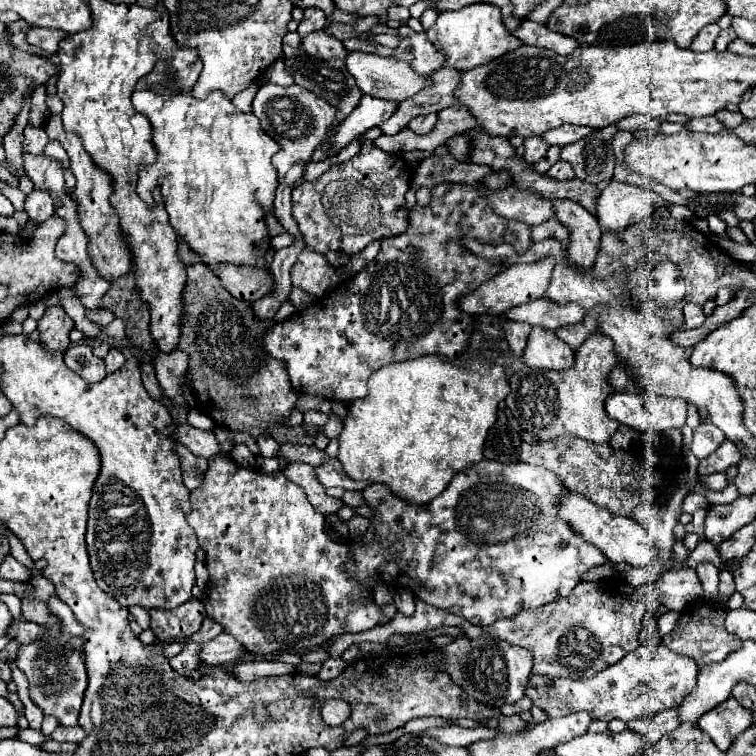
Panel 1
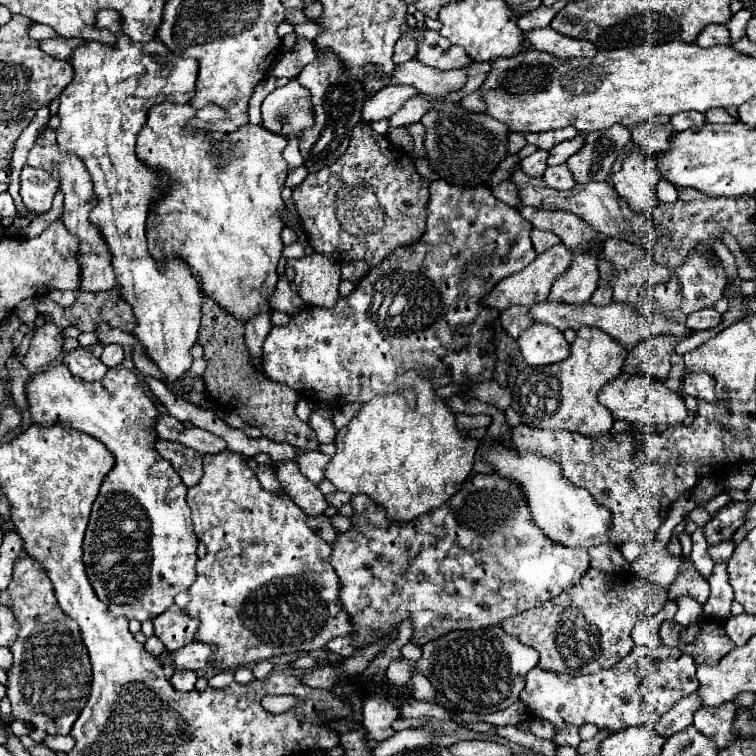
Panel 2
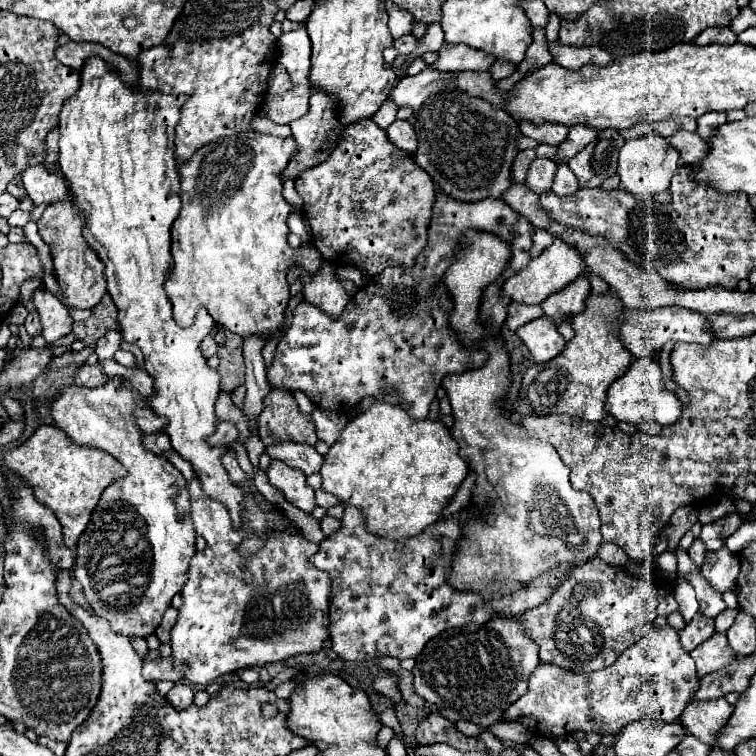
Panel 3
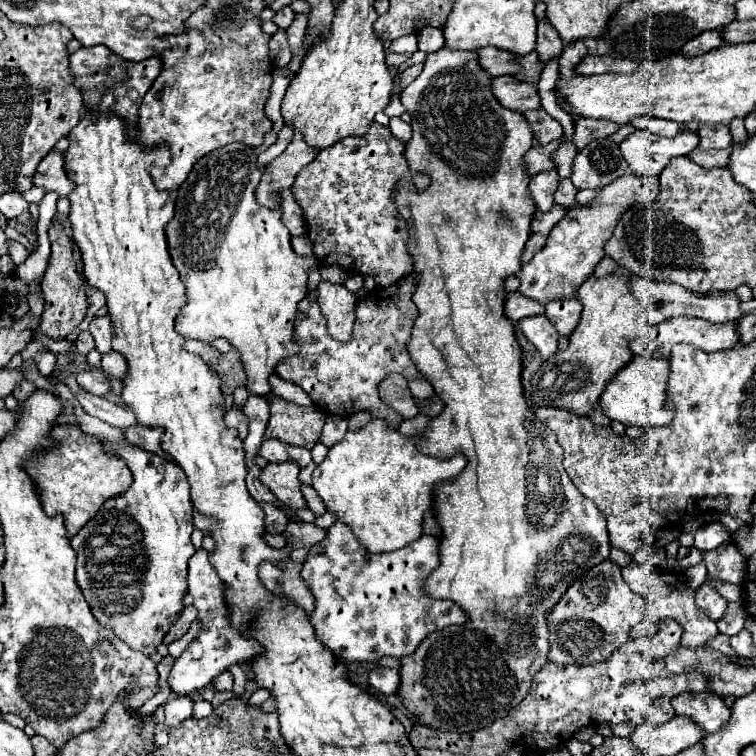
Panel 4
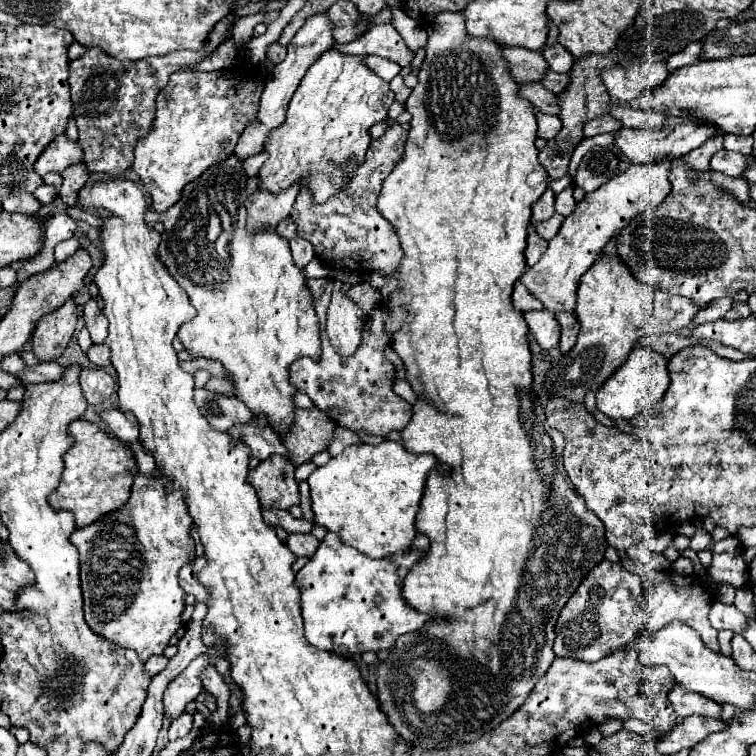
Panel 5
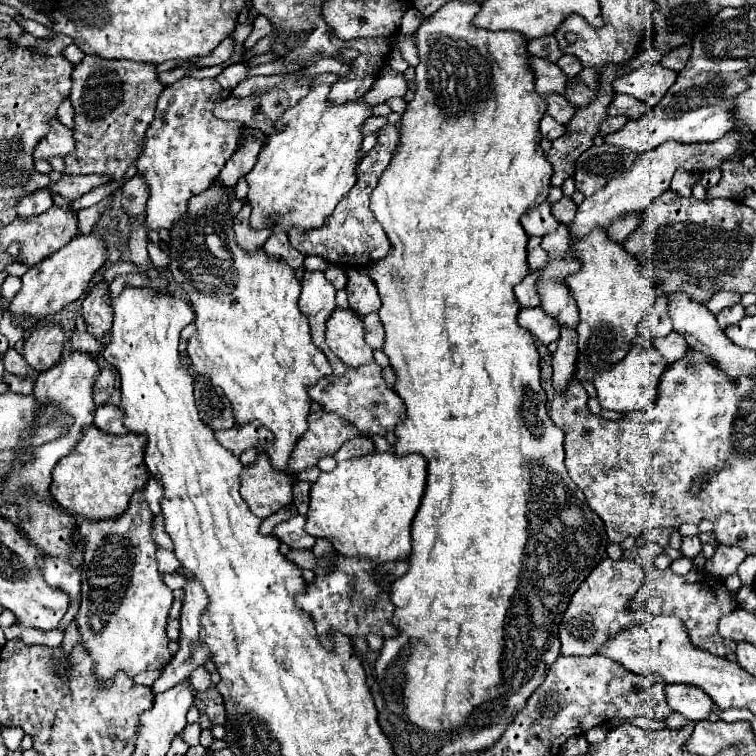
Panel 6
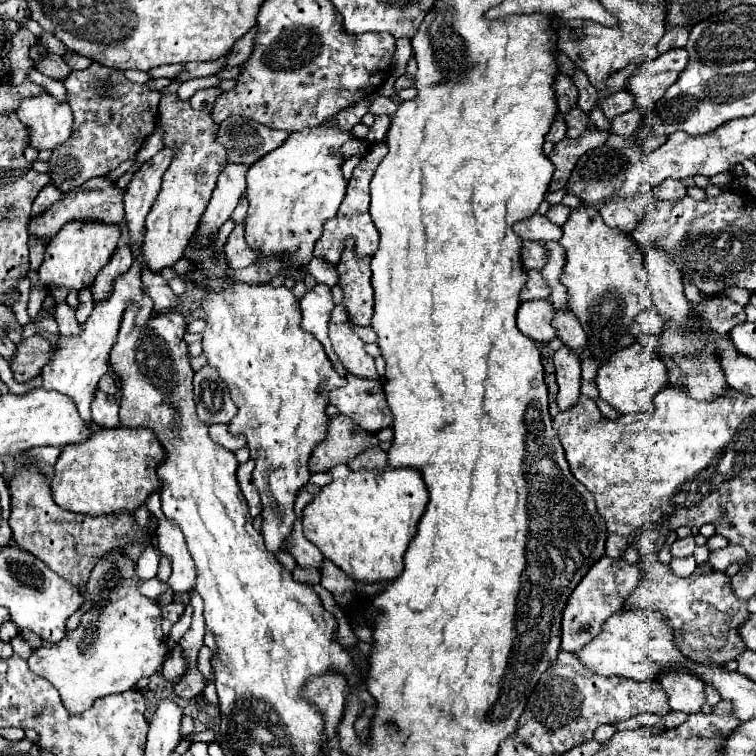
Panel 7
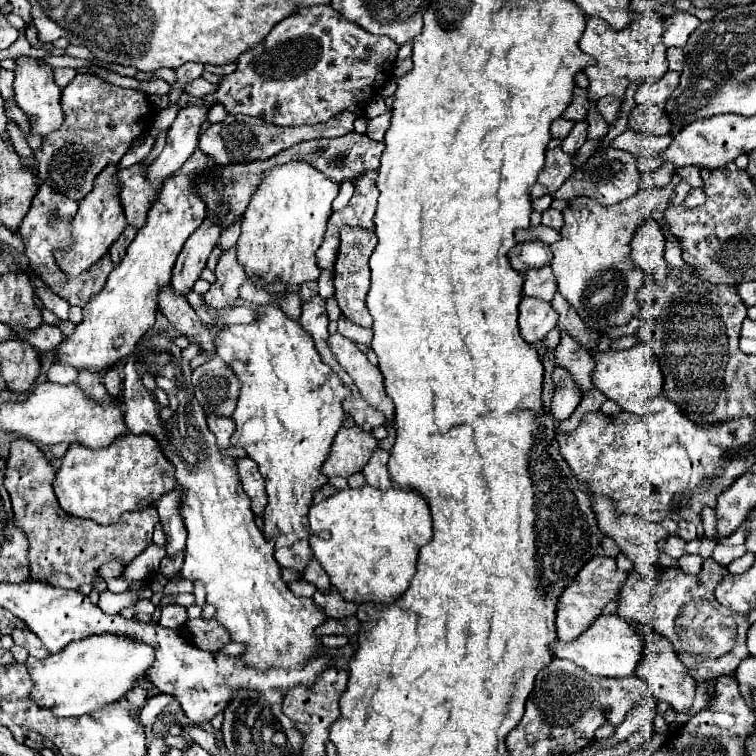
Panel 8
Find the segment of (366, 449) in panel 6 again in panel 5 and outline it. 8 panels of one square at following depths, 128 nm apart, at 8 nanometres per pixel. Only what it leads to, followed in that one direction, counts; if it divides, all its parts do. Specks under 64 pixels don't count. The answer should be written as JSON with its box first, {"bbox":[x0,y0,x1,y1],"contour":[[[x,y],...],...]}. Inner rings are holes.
{"bbox":[328,426,360,456],"contour":[[[338,426],[338,428],[334,430],[334,440],[332,440],[332,444],[330,444],[328,452],[330,452],[330,456],[338,456],[338,454],[342,454],[342,450],[344,450],[344,448],[354,446],[354,444],[360,444],[358,434],[356,434],[356,432],[352,432],[352,430],[348,430],[348,428]]]}

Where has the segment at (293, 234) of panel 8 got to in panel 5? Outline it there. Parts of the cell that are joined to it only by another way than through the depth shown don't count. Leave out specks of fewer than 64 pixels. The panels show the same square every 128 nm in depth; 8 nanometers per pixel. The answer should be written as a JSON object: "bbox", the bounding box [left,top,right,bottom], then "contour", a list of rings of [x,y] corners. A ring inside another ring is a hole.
{"bbox":[258,50,394,204],"contour":[[[328,50],[326,54],[322,54],[306,72],[306,76],[302,78],[298,90],[294,92],[290,106],[288,106],[288,114],[282,126],[274,128],[266,140],[266,154],[268,160],[264,162],[264,166],[258,170],[258,188],[266,190],[266,192],[282,192],[288,186],[292,186],[294,182],[302,184],[302,180],[308,176],[308,188],[312,192],[314,202],[322,204],[328,198],[332,198],[334,194],[338,194],[342,188],[346,188],[348,184],[348,174],[352,174],[356,170],[356,166],[360,166],[364,162],[364,154],[370,146],[370,136],[368,136],[368,128],[380,120],[384,120],[388,116],[388,108],[394,102],[394,92],[388,88],[388,82],[384,82],[382,78],[378,78],[370,68],[366,68],[362,64],[362,56],[360,58],[352,58],[352,56],[344,56],[336,50]]]}

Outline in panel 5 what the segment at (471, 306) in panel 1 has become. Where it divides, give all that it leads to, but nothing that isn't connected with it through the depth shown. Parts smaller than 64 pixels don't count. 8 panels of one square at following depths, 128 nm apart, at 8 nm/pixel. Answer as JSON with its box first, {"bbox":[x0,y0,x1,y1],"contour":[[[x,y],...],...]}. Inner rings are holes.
{"bbox":[520,158,670,312],"contour":[[[670,158],[666,162],[650,162],[650,166],[632,164],[624,174],[602,184],[598,190],[588,192],[584,200],[578,202],[576,210],[564,218],[558,236],[548,242],[548,250],[520,278],[548,312],[574,312],[578,280],[600,256],[604,244],[624,226],[628,226],[632,218],[646,210],[654,210],[668,196],[670,166]]]}

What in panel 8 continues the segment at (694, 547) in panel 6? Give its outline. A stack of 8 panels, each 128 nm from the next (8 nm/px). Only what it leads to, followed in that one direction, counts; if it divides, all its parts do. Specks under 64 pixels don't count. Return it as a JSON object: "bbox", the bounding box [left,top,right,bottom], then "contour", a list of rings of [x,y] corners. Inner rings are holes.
{"bbox":[664,534,686,558],"contour":[[[668,534],[666,536],[666,546],[664,546],[664,552],[670,556],[670,558],[680,558],[684,554],[684,546],[686,542],[674,534]]]}

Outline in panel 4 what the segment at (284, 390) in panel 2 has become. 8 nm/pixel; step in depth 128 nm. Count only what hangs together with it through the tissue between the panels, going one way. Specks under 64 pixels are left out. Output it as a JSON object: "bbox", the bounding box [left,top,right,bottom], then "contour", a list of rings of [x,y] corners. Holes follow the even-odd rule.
{"bbox":[210,350,326,448],"contour":[[[236,350],[220,354],[216,364],[212,364],[210,368],[220,378],[220,390],[224,394],[234,392],[234,388],[246,384],[246,374],[244,374],[244,368],[242,368],[242,362],[240,362]],[[280,396],[270,398],[270,424],[266,438],[276,438],[284,444],[312,448],[320,442],[326,414],[316,406],[298,406]]]}

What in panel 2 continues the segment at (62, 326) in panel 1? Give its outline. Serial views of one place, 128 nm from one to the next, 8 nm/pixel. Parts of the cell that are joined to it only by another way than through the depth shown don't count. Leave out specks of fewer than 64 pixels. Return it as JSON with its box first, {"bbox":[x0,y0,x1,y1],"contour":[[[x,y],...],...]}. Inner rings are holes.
{"bbox":[22,322,64,376],"contour":[[[48,322],[42,328],[36,330],[36,334],[32,336],[30,348],[26,352],[26,356],[22,358],[22,366],[34,376],[38,372],[42,372],[40,368],[48,366],[50,362],[54,362],[60,354],[62,354],[62,342],[64,336],[62,332],[56,328],[56,324]]]}

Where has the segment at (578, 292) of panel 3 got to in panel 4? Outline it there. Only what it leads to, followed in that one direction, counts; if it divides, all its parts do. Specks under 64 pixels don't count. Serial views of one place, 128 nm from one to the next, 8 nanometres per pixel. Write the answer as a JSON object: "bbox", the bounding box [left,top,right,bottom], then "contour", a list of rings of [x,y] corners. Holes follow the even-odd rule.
{"bbox":[546,298,582,338],"contour":[[[572,298],[572,300],[558,300],[558,302],[548,302],[546,304],[546,318],[556,326],[560,336],[566,336],[566,338],[578,326],[580,312],[582,312],[582,306],[578,304],[576,298]]]}

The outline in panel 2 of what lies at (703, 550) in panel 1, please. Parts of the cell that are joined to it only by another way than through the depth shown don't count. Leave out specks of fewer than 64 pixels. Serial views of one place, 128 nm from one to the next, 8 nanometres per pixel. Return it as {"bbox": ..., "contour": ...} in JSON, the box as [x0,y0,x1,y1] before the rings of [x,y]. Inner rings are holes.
{"bbox":[632,540,736,588],"contour":[[[728,540],[728,542],[720,542],[716,546],[710,546],[710,556],[714,562],[726,562],[730,558],[730,554],[734,552],[736,544],[734,540]],[[652,542],[648,550],[638,560],[632,562],[632,572],[650,580],[652,584],[668,588],[674,582],[680,564],[682,558],[672,556],[664,544]]]}

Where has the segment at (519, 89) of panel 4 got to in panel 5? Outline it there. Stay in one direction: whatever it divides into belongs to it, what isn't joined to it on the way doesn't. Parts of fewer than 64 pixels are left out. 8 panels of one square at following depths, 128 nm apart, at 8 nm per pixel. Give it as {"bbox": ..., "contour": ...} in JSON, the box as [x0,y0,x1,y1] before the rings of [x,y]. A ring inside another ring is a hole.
{"bbox":[520,84,560,114],"contour":[[[522,84],[520,96],[530,100],[534,104],[534,108],[538,108],[538,110],[542,108],[540,112],[544,112],[544,114],[558,114],[558,110],[560,110],[556,94],[546,90],[542,84]]]}

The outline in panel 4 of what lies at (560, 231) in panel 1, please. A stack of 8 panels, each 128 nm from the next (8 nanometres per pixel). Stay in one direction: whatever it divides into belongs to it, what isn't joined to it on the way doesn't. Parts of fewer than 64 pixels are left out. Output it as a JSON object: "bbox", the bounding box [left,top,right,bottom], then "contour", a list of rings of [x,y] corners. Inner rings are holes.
{"bbox":[522,234,546,264],"contour":[[[530,234],[528,242],[526,242],[526,250],[524,250],[524,254],[522,254],[522,264],[528,264],[528,262],[532,260],[532,256],[534,256],[538,250],[544,248],[544,244],[546,244],[546,236],[542,236],[542,234]]]}

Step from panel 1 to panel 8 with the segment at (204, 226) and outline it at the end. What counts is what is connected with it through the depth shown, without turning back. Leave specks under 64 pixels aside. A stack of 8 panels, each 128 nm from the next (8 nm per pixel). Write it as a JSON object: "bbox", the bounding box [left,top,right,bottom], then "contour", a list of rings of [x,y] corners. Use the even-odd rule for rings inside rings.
{"bbox":[216,302,350,576],"contour":[[[276,302],[262,306],[258,310],[258,316],[260,318],[254,324],[228,326],[216,336],[216,354],[236,372],[242,382],[238,406],[232,414],[236,432],[230,444],[246,450],[248,458],[258,464],[258,470],[266,482],[268,504],[264,510],[264,538],[274,544],[276,562],[282,568],[290,568],[298,576],[302,576],[302,570],[314,556],[310,548],[310,528],[306,514],[312,504],[314,492],[328,482],[328,478],[320,470],[330,454],[330,446],[338,430],[346,420],[342,400],[350,396],[350,390],[338,376],[332,374],[330,366],[320,360],[310,334],[300,326],[300,322],[290,320]]]}

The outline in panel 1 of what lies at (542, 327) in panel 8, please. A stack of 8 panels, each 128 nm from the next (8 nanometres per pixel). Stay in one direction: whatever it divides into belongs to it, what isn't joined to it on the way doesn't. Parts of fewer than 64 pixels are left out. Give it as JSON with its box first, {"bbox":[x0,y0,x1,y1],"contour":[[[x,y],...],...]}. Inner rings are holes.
{"bbox":[522,328,574,370],"contour":[[[532,328],[526,350],[522,352],[522,360],[530,368],[540,370],[566,370],[574,364],[574,350],[562,342],[554,330]]]}

